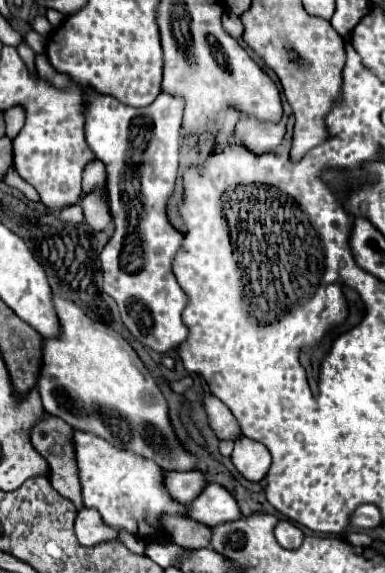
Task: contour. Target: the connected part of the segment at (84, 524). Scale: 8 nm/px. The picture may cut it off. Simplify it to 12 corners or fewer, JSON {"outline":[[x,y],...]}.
{"outline":[[82,506],[76,536],[82,546],[116,540],[96,508]]}

